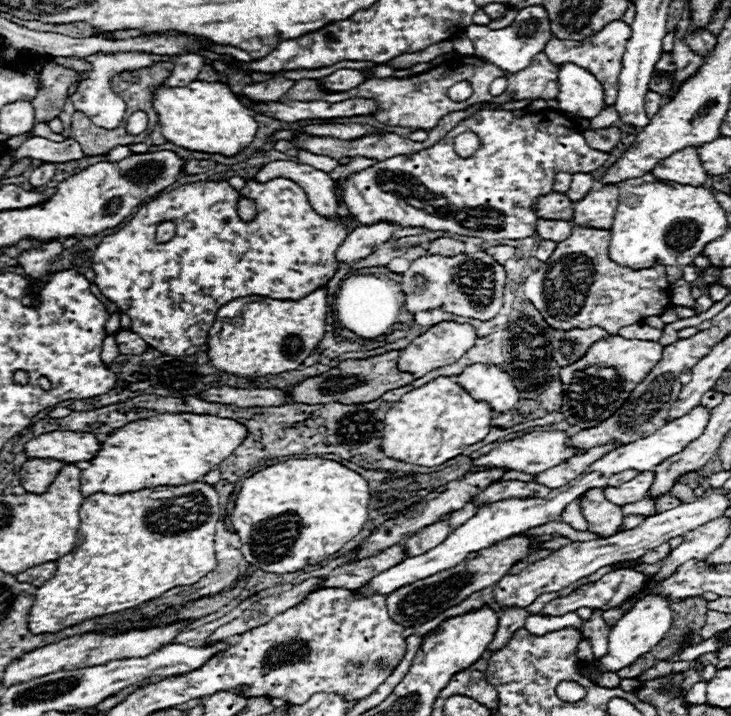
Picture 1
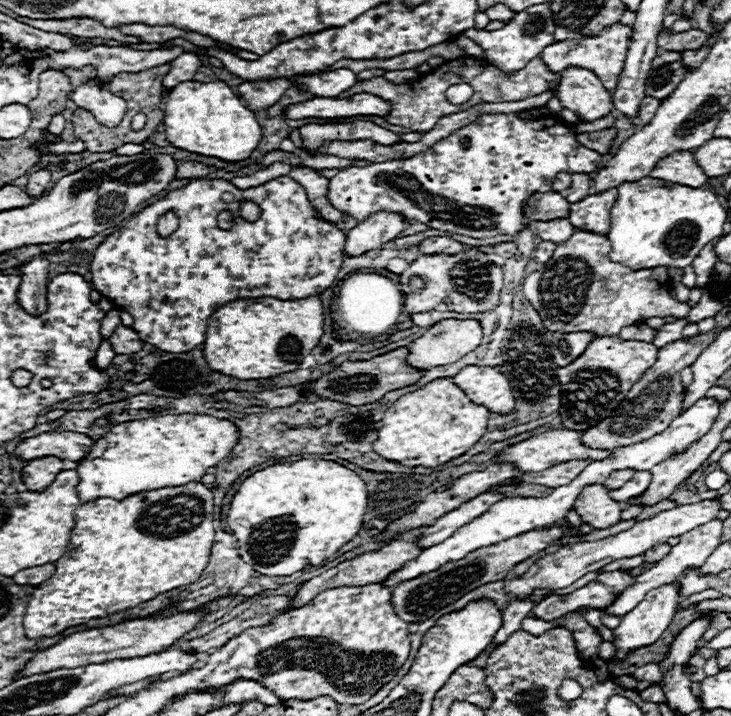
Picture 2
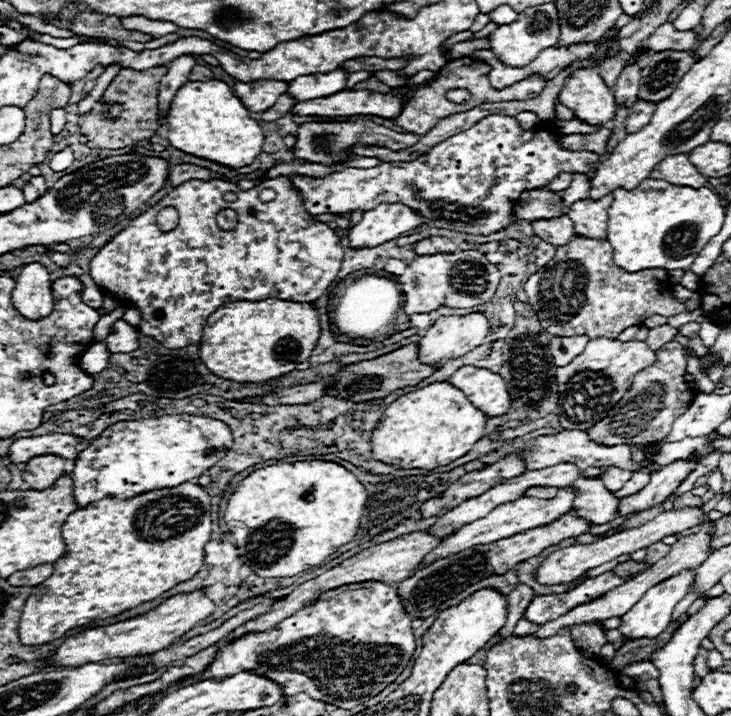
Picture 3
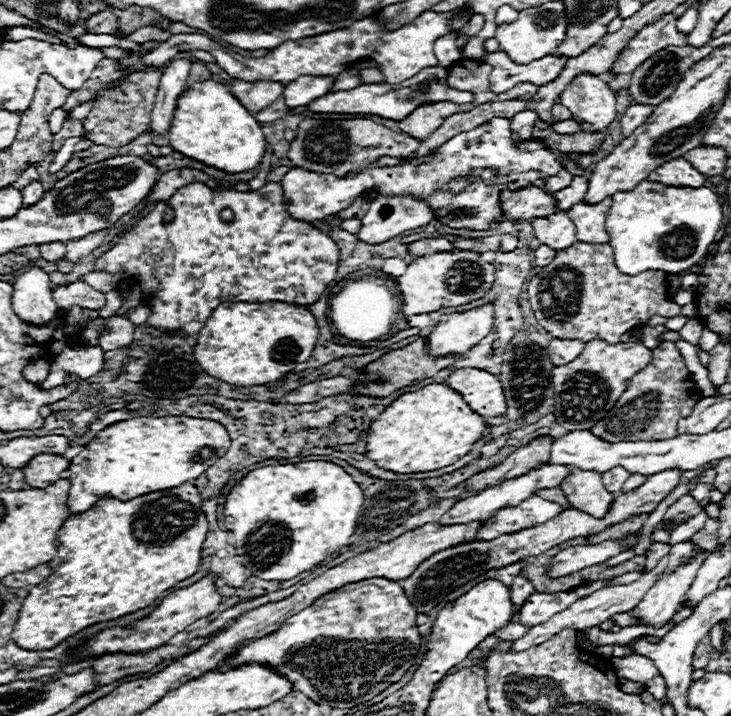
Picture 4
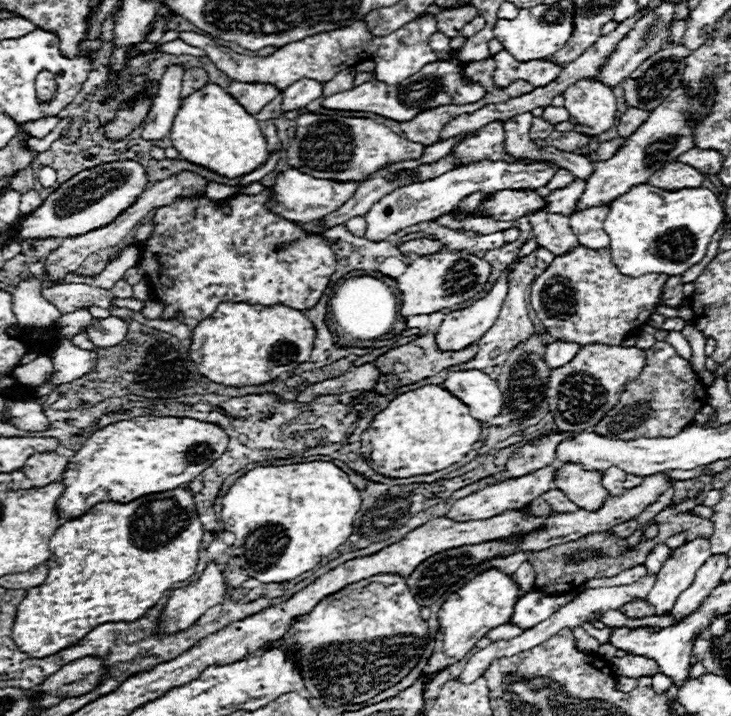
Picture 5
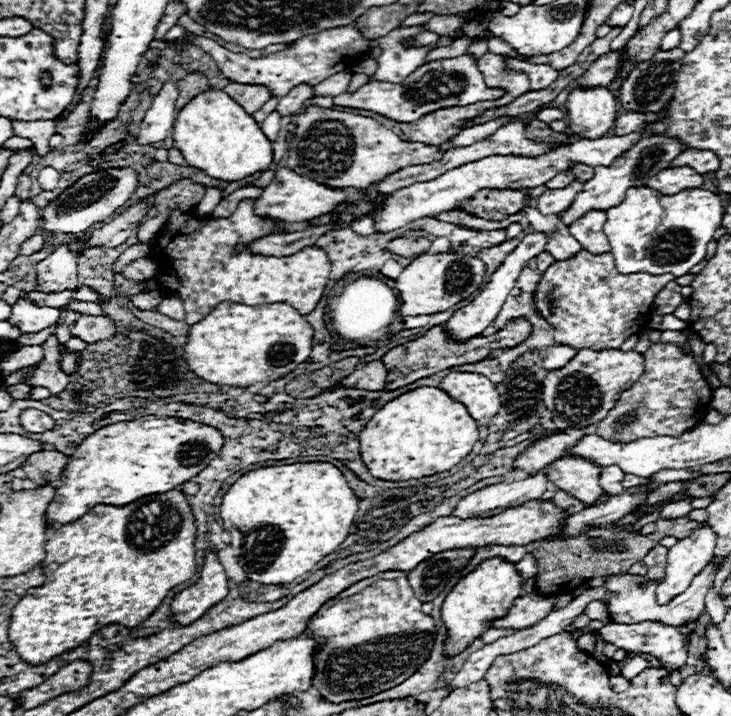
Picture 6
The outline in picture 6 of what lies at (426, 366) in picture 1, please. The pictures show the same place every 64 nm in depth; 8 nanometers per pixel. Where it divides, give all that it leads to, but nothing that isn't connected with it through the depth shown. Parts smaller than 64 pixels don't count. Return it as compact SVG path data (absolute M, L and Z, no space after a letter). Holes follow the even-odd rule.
M534 230L528 232L528 234L522 238L522 242L506 256L506 260L502 262L502 266L490 276L490 280L488 280L486 286L480 290L480 294L478 294L468 306L464 306L462 310L456 310L456 312L452 314L452 318L444 324L444 326L446 326L446 332L448 332L452 338L456 338L456 340L466 340L466 338L472 338L472 336L482 334L488 326L492 326L492 322L496 320L496 316L498 316L500 310L502 310L502 304L504 304L506 296L508 296L510 290L514 288L514 284L516 284L522 268L526 266L526 262L528 262L530 258L536 258L540 252L546 250L546 242L548 242L546 234L534 232Z

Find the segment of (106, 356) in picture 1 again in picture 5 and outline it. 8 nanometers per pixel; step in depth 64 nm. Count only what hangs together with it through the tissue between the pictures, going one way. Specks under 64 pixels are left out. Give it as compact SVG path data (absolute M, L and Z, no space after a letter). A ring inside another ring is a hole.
M68 338L58 340L52 350L52 364L54 364L54 378L50 384L43 384L34 388L36 397L48 396L56 384L68 384L86 372L94 370L96 354L88 350L76 348Z

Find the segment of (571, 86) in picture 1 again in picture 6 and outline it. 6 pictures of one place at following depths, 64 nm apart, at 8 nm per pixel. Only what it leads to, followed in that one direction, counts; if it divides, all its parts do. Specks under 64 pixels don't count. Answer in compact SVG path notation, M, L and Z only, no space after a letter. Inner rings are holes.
M602 86L598 88L574 88L566 100L570 130L588 140L606 136L618 118L618 102L614 94Z

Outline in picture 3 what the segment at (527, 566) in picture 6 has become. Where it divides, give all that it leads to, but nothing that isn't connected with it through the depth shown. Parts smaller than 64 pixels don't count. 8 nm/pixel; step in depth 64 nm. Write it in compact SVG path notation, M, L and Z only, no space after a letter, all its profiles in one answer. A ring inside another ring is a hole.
M518 582L514 586L514 590L508 594L508 620L506 620L506 626L498 632L500 638L506 638L512 634L516 622L522 618L526 606L530 604L530 598L534 596L534 590L522 582Z

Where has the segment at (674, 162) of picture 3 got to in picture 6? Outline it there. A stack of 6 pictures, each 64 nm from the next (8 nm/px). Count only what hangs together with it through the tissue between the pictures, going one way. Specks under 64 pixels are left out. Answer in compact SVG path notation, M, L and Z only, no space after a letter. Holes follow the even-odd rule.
M688 166L660 170L654 178L646 182L646 186L650 186L652 190L660 190L662 194L678 194L688 188L700 188L702 184L704 184L704 178Z

